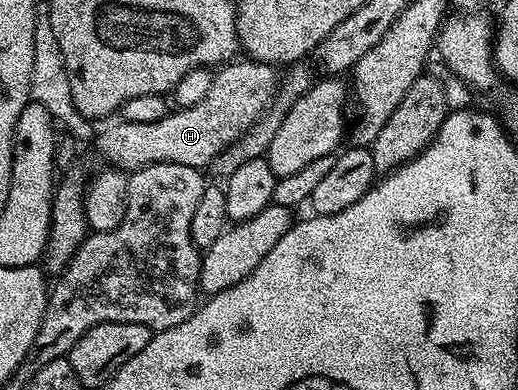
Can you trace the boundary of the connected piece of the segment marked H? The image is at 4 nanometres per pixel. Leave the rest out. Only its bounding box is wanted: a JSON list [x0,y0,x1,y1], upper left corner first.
[97,58,280,170]

